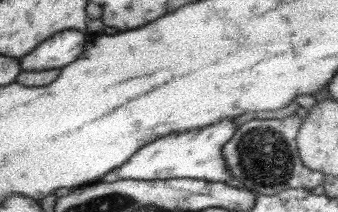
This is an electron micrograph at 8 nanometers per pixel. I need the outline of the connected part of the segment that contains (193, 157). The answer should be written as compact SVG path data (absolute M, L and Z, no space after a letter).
M224 119L217 124L210 124L203 128L196 128L196 130L190 130L189 132L169 134L163 136L152 143L146 144L141 147L139 151L131 156L127 163L122 164L121 167L117 167L113 171L109 171L107 175L103 176L102 180L105 183L110 183L115 180L167 180L174 178L190 178L201 179L209 182L220 183L233 183L232 176L230 176L228 167L225 164L224 157L221 154L221 147L232 137L232 134L236 131L237 127L234 127L232 121L235 119Z

